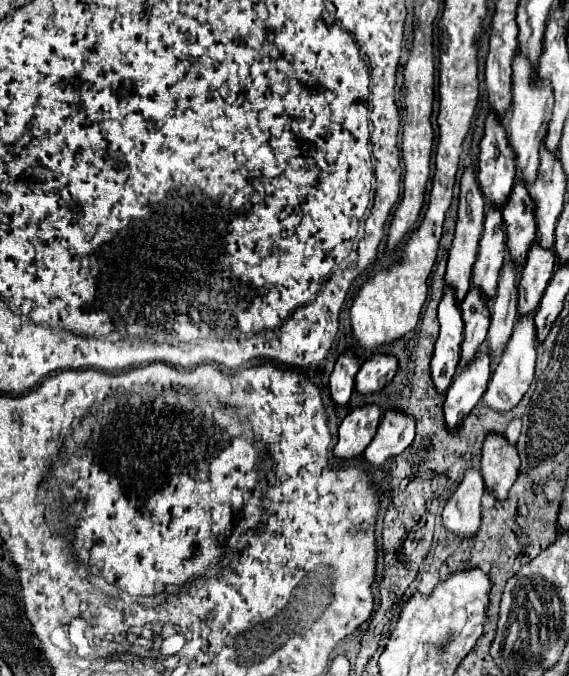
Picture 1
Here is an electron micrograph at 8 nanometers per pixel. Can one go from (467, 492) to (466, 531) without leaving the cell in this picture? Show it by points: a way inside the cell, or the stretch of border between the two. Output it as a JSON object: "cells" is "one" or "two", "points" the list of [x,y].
{"cells":"one","points":[[465,512]]}

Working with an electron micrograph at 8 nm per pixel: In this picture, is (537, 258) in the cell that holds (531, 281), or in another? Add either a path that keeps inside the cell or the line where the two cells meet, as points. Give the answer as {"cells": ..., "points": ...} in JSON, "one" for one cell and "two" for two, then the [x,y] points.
{"cells":"one","points":[[530,270]]}

